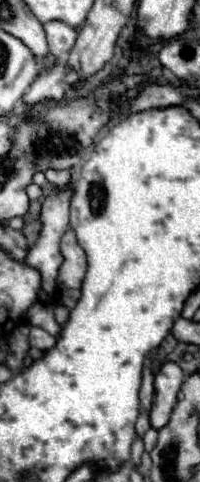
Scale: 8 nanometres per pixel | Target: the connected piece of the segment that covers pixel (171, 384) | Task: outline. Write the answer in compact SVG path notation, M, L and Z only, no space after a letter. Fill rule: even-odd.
M167 361L155 375L155 401L151 409L151 427L161 429L169 423L171 411L177 403L177 391L183 385L183 371L177 363Z

